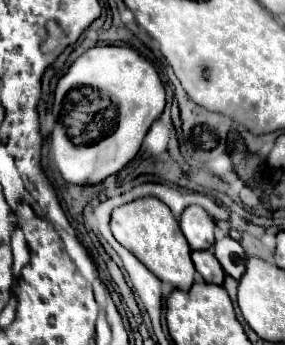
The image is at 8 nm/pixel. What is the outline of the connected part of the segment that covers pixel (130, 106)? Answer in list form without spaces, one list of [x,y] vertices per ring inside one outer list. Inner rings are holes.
[[[94,46],[74,60],[56,86],[54,164],[70,184],[100,184],[140,150],[152,122],[166,106],[158,72],[130,46]]]

